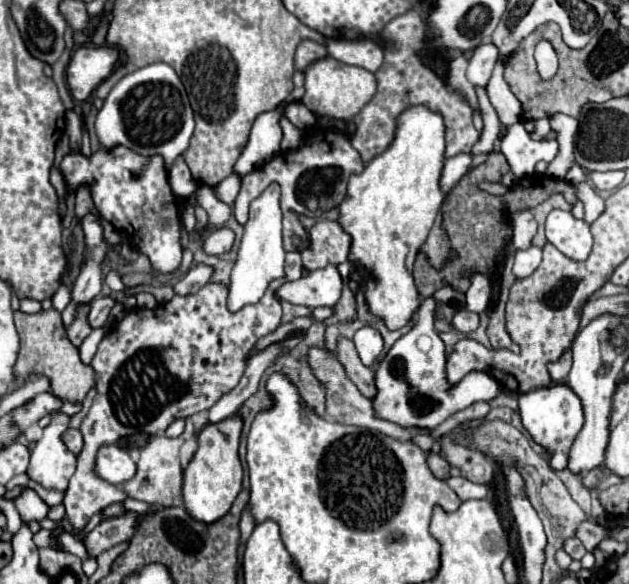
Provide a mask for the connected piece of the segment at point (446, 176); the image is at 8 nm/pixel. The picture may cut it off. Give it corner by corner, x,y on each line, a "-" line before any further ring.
458,153
450,159
446,159
444,173
442,173
442,191
450,191
472,167
472,153

